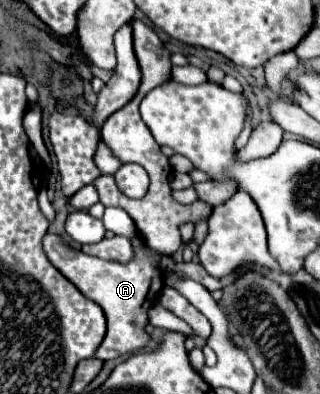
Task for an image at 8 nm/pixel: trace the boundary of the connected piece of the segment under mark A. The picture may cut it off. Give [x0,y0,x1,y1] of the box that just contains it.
[42,233,160,361]

